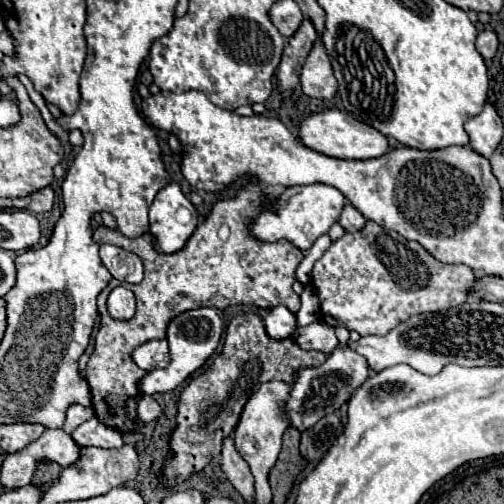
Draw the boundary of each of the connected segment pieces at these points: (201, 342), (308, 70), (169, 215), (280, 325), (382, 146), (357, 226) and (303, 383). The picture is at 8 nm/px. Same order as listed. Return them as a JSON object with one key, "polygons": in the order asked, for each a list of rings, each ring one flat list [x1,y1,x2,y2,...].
{"polygons":[[[197,308,197,310,187,310,175,316,167,326,167,336,165,336,169,342,171,360,163,370,151,370,139,380,141,394,157,394,157,392,175,390,189,374,193,374,199,366,203,366,203,362,215,352,221,340,221,332,223,332,223,322,215,308]],[[321,40,313,44,303,70,301,70,301,90,311,98,331,100,337,94,337,80,333,76,333,68,329,56,325,54,325,46]],[[169,182,163,186,151,208,151,234,155,238,157,252,173,254,185,246,189,236,197,228,197,210,189,202,189,198,181,192,177,182]],[[285,306,271,308,263,322,265,322,265,332,267,332,267,336,273,338,273,340,291,338,293,332,295,332,293,312,289,312]],[[327,110,327,112,311,114,307,120,301,122,299,138,311,150,317,150,317,152,331,156,331,158,345,158,345,160,379,158,389,150,389,138,387,136,383,136,379,130,371,128,369,124,355,120,351,114,341,112,341,110]],[[347,204,339,216,339,224,345,228,345,232,359,232,365,226,365,218,355,206]],[[337,326,335,334,341,342,341,346,319,366,319,368,305,368,297,372,297,382,293,382,293,392,287,400,287,410,291,416,291,424,299,430,307,430,313,424,317,424,323,416,337,412,343,402,351,398,351,394,367,380,369,368,365,366,365,358,361,358,357,352,347,348,349,330,345,326]]]}

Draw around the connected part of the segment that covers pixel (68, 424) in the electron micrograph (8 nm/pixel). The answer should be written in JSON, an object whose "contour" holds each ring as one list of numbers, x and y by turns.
{"contour":[[71,406,71,408,67,410,67,420,65,420,63,430,65,430,67,434,71,434,71,432,75,430,75,426,79,426,81,422,85,422,85,420,89,420,89,418,91,418,91,410,89,410,89,408]]}

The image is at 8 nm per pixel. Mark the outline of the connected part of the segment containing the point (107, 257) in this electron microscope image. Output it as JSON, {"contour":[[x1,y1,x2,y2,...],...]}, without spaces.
{"contour":[[101,244,99,256,101,256,103,266,111,272,113,278,121,282,129,282,129,284,139,284,143,280,143,264,135,254,119,246]]}

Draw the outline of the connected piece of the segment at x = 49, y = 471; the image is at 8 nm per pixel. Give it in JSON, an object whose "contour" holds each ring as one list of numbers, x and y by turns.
{"contour":[[39,462,37,468,35,468,35,474,33,474,33,480,31,484,45,490,53,480,57,480,57,474,61,472,61,466,55,464,55,462]]}

